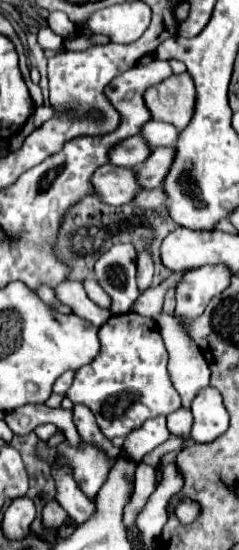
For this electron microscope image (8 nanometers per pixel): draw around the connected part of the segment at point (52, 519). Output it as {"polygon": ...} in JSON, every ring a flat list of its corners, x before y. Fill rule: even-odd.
{"polygon":[[53,499,53,501,47,501,47,505,43,507,43,527,45,529,59,529,65,521,69,519,67,511]]}

